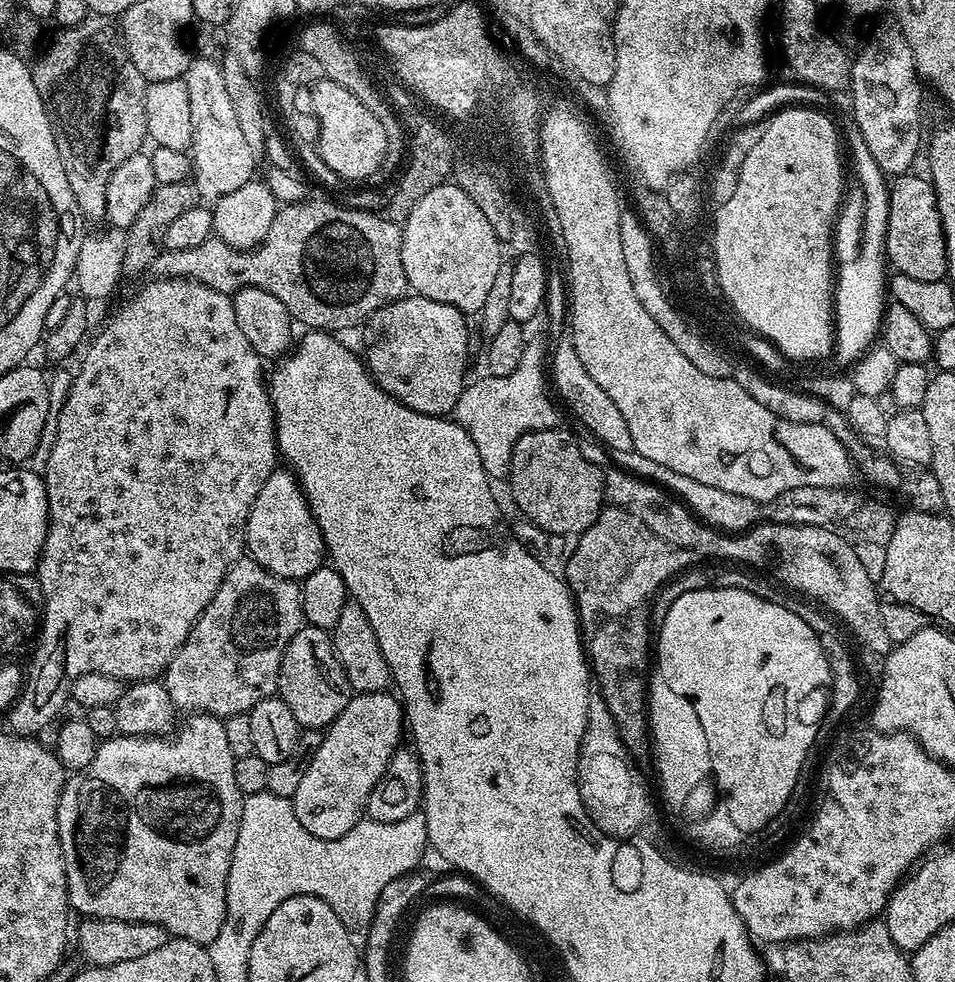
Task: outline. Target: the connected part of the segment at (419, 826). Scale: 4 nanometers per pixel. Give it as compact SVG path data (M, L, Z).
M262 791L247 797L232 851L232 865L228 871L228 911L224 915L221 934L230 940L230 950L238 964L248 966L250 950L260 933L262 922L284 900L292 896L318 896L333 908L345 922L357 920L367 925L373 919L373 912L386 886L411 873L420 860L424 848L429 847L428 827L423 815L408 816L397 824L383 824L377 820L361 819L360 823L336 840L323 840L301 829L292 809L292 801Z

